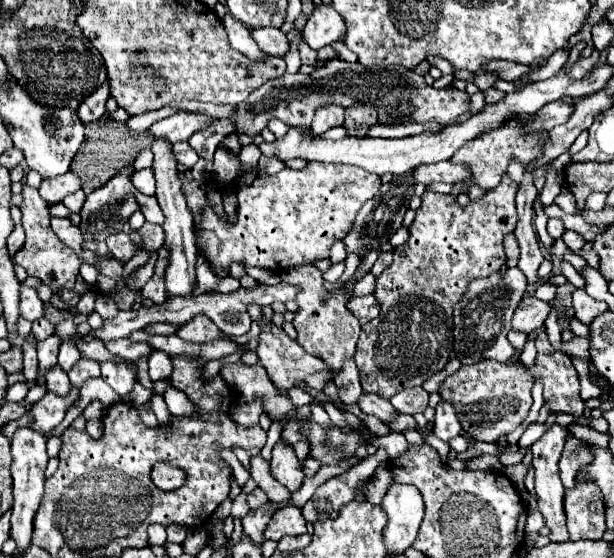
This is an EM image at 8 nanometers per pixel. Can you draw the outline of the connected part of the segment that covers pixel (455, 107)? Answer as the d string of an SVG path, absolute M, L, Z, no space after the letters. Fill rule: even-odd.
M341 58L327 60L325 66L315 68L311 74L295 72L285 74L283 78L269 80L261 88L257 88L245 102L237 104L231 112L229 120L235 130L243 134L257 136L269 124L269 120L279 118L289 126L295 126L303 136L313 138L305 128L311 126L317 108L337 104L343 108L351 108L355 104L367 104L377 110L377 120L383 126L391 124L407 124L407 122L437 122L441 128L461 124L459 118L469 112L471 96L465 90L457 90L453 86L435 88L425 82L425 78L409 68L389 66L389 68L365 68L361 62L347 62Z

